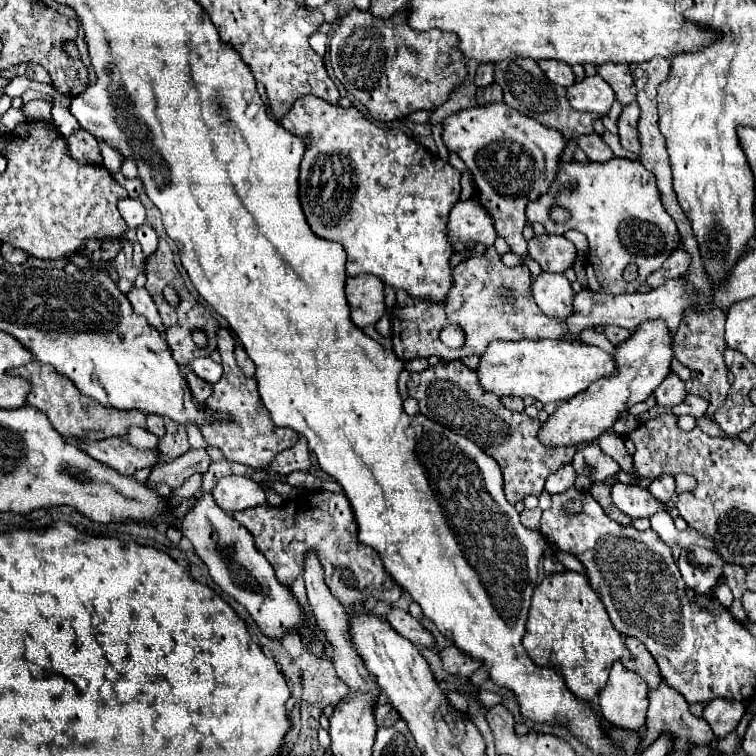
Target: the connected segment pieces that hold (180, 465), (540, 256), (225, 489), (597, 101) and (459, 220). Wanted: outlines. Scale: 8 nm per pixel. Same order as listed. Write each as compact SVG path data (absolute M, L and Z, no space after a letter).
M190 449L188 453L180 455L174 461L168 463L160 463L152 467L150 473L150 485L154 487L158 481L164 481L166 485L170 485L172 489L182 487L182 483L196 475L196 473L206 473L208 465L210 465L210 457L206 453L206 449Z
M534 235L528 241L528 255L548 273L564 273L574 265L576 247L562 235Z
M240 475L220 479L212 489L212 497L216 505L224 509L228 515L266 503L264 489L256 481Z
M600 75L584 77L582 81L570 85L566 89L566 97L574 109L600 115L606 115L616 99L612 87Z
M474 199L454 205L454 209L450 211L448 231L456 253L464 253L470 241L476 241L484 247L492 247L496 239L496 231L492 227L488 211Z

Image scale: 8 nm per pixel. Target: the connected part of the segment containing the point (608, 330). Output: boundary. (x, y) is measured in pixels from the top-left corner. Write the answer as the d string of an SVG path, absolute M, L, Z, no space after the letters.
M606 325L606 327L602 329L602 333L608 337L608 341L610 341L612 345L620 345L624 339L630 337L630 331L624 331L624 329L614 327L614 325Z

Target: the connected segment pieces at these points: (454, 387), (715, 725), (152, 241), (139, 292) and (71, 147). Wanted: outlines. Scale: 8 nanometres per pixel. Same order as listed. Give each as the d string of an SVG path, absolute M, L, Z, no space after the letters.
M440 361L422 373L410 373L408 395L418 401L424 417L468 437L498 461L504 477L504 495L510 505L516 505L528 495L540 495L546 477L570 463L578 449L576 445L546 449L538 439L540 421L526 413L508 411L496 395L488 395L488 391L480 387L476 371L468 369L462 361Z
M714 699L710 703L706 703L702 717L708 721L708 725L712 727L714 735L720 739L724 735L728 735L730 731L734 731L742 719L746 711L744 703L732 703L728 699Z
M140 225L136 237L138 237L138 241L140 241L142 251L144 251L146 257L152 255L152 251L156 251L156 247L158 247L158 235L156 235L156 231L154 231L152 227L148 227L148 225Z
M132 285L132 289L126 293L126 297L128 297L128 301L132 303L134 311L136 311L138 315L144 315L144 317L148 319L148 323L154 325L156 329L160 329L162 335L164 335L164 325L160 323L160 315L158 315L158 311L156 311L156 305L152 303L152 297L148 295L148 291L146 291L144 287L134 287L134 285Z
M78 129L76 133L64 137L66 145L68 145L68 153L72 155L72 159L76 159L78 163L94 163L94 165L102 165L102 155L100 155L100 147L94 135L90 135L84 129Z

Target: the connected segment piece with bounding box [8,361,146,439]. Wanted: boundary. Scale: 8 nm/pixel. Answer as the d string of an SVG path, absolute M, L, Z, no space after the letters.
M32 361L28 365L8 369L8 373L20 375L32 383L28 403L32 407L36 407L38 411L46 413L52 427L64 437L72 437L72 439L78 439L78 437L104 439L104 437L114 437L114 435L122 437L122 435L126 435L128 427L132 427L132 425L146 427L146 415L144 413L140 413L140 411L118 411L118 409L110 409L110 407L96 403L94 399L82 395L68 377L58 375L58 371L54 367Z

